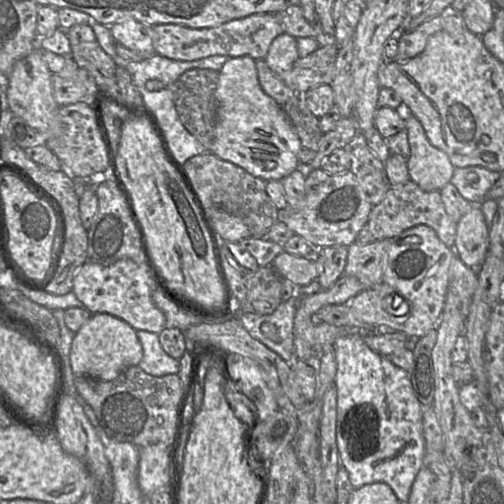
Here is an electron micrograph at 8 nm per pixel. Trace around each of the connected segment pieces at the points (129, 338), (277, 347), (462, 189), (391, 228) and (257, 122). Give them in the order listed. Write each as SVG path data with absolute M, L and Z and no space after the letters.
M92 314L75 333L70 349L70 367L74 376L111 381L142 359L143 350L136 330L125 321L110 314Z
M296 295L288 301L282 302L272 314L258 315L252 313L237 313L234 318L238 318L249 333L249 335L263 343L267 348L277 353L287 363L294 363L294 316L299 305L299 299Z
M482 166L455 168L450 183L465 199L480 207L501 173Z
M408 180L391 186L382 201L372 206L369 219L357 235L355 242L366 245L378 240L390 240L403 231L418 225L431 227L447 247L453 248L457 223L447 214L440 191L424 191L415 182Z
M240 56L224 63L219 70L215 98L217 116L210 152L266 182L281 181L297 169L301 148L299 136L285 112L261 88L256 60Z

